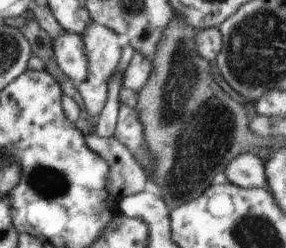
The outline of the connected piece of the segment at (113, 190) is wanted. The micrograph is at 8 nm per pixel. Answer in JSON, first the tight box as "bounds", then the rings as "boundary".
{"bounds":[84,133,148,203],"boundary":[[[93,133],[84,139],[86,147],[107,163],[107,195],[115,203],[148,187],[141,165],[113,135],[101,138]]]}

